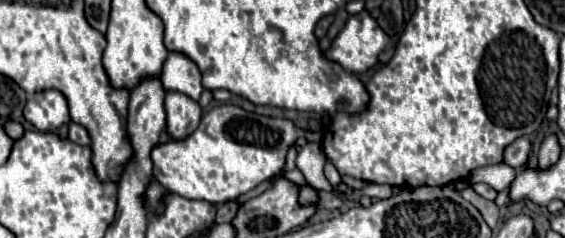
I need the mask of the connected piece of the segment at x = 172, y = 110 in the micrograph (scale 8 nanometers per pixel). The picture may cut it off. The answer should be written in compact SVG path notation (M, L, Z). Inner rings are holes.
M178 92L166 94L164 110L166 110L166 130L172 140L188 138L196 130L202 118L202 110L198 102Z

